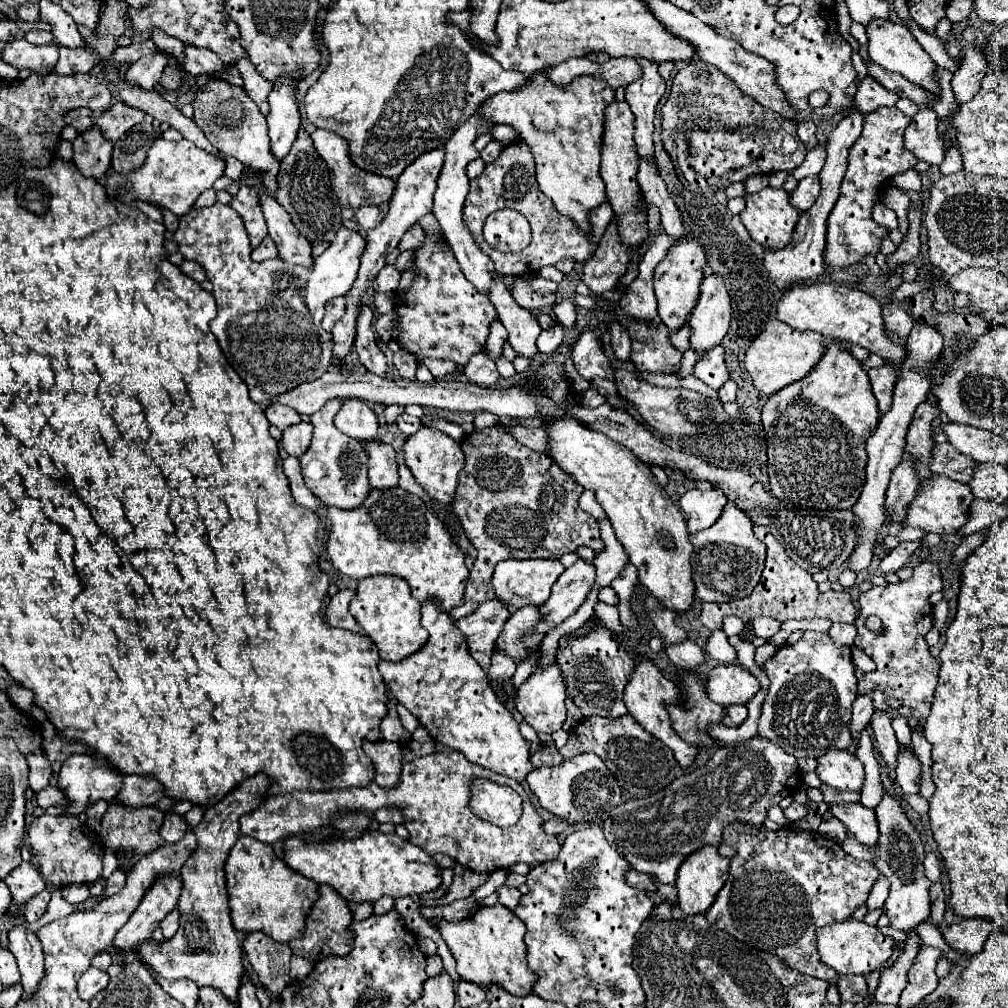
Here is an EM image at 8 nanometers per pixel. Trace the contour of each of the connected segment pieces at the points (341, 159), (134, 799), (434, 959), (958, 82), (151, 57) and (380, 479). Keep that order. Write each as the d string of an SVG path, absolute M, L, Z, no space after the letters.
M315 130L311 134L311 140L313 140L315 150L319 152L319 156L325 160L327 168L331 170L331 186L339 198L341 208L349 206L349 208L357 210L361 206L381 206L391 200L393 190L395 190L395 182L391 178L369 174L369 172L355 168L355 164L351 164L349 156L347 156L347 140L343 140L341 136L335 136L333 132L327 132L327 130Z
M125 776L123 788L117 794L117 802L127 808L153 806L163 796L163 788L155 784L155 780L147 780L141 776Z
M431 954L431 956L427 956L427 974L433 978L433 976L439 976L441 972L443 972L441 956L439 956L439 954Z
M967 46L963 50L961 70L955 72L951 80L951 88L957 104L969 102L979 92L985 70L987 70L987 62L983 60L983 52L977 50L975 46Z
M153 50L151 54L139 58L129 66L125 72L125 82L131 86L139 86L143 90L153 90L163 74L163 68L167 66L167 58L171 54L165 50Z
M365 442L369 452L369 480L373 488L395 488L399 482L395 450L383 442Z

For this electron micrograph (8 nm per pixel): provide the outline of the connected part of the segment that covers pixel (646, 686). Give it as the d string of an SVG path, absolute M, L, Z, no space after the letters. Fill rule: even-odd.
M641 658L641 660L637 662L637 666L635 666L635 672L633 672L633 676L631 676L631 682L629 682L627 688L625 688L625 698L623 698L623 700L625 700L625 704L627 704L629 714L631 714L651 736L655 736L657 740L661 740L663 744L667 744L667 746L671 748L671 752L673 752L675 760L681 764L681 768L683 768L683 770L689 768L691 762L695 760L695 756L699 754L699 748L697 748L695 744L685 742L685 740L673 730L673 726L671 726L671 718L669 718L667 706L673 706L673 704L679 704L679 702L681 702L681 696L679 696L679 690L675 688L675 684L669 682L669 680L659 672L659 668L657 668L653 662Z

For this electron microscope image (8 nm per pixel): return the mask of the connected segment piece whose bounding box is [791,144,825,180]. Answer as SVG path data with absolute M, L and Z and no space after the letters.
M821 144L821 146L817 146L815 150L807 152L805 162L803 162L799 168L795 168L793 172L791 172L791 176L797 178L797 180L801 180L801 178L805 178L805 176L815 176L815 174L821 172L823 164L825 164L825 144Z

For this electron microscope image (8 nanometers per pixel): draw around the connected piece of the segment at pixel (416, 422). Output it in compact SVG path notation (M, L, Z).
M401 414L397 418L397 426L399 426L399 430L405 436L413 436L421 428L421 420L419 418L413 418L413 416L407 416L407 414Z

